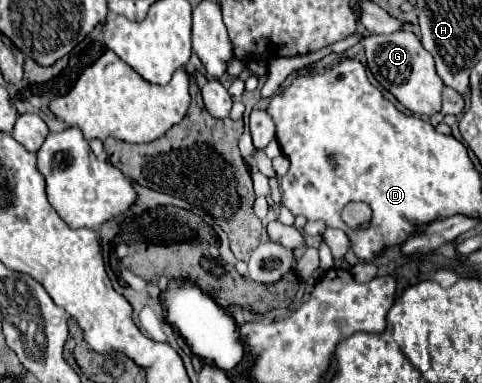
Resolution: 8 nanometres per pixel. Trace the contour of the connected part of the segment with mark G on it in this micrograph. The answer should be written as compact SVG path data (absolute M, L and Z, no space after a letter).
M397 31L391 35L367 35L363 39L367 67L373 77L387 89L391 95L409 111L417 115L433 115L441 111L441 91L443 81L435 73L435 61L429 51L421 45L421 41L411 31Z

